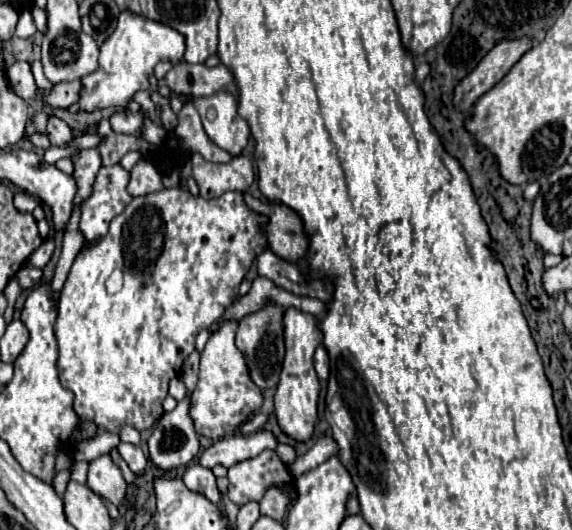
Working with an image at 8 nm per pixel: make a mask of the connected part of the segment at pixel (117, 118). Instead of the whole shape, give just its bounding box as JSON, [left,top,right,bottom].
[110,112,144,136]

